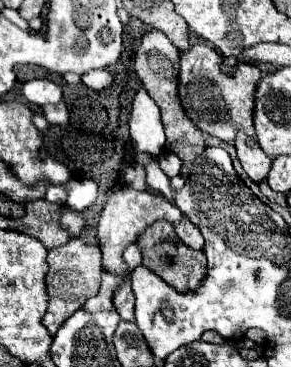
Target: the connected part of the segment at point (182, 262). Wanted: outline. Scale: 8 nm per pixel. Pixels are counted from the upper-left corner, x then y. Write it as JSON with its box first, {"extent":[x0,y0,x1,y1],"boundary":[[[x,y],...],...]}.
{"extent":[137,221,207,293],"boundary":[[[155,221],[153,225],[149,225],[137,237],[137,245],[139,245],[141,255],[143,255],[143,265],[147,269],[151,269],[155,275],[159,275],[165,283],[169,283],[171,287],[175,287],[181,293],[199,287],[199,283],[203,279],[203,271],[207,269],[205,253],[193,251],[187,245],[183,245],[183,241],[175,235],[173,225],[169,221]]]}

